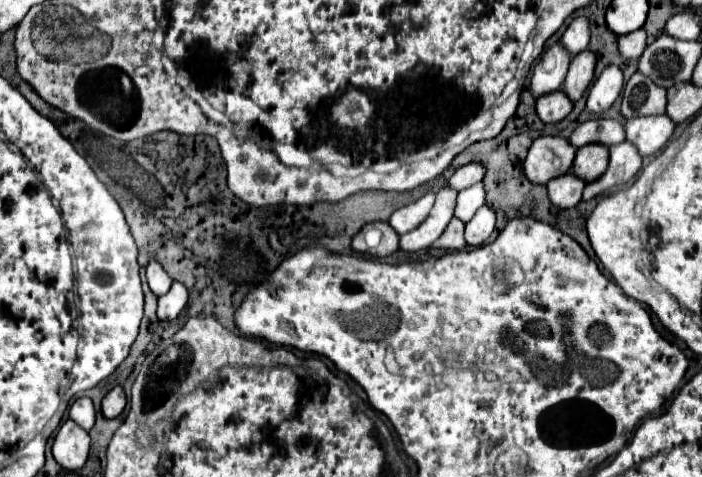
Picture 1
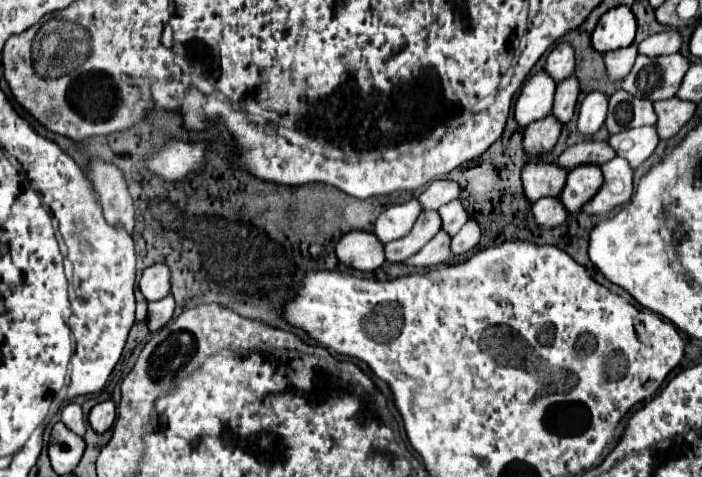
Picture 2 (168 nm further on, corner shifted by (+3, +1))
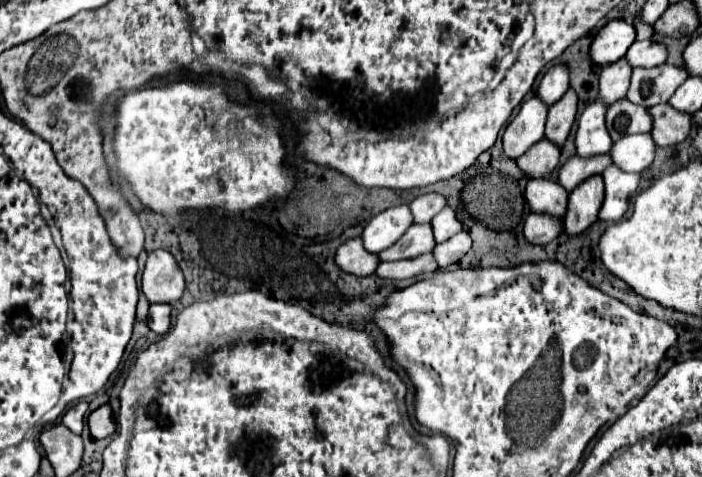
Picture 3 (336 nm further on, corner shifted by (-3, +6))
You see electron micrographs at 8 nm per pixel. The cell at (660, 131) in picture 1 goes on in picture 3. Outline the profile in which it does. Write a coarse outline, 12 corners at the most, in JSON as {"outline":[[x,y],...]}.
{"outline":[[629,134],[613,148],[613,164],[645,170],[655,158],[651,134]]}

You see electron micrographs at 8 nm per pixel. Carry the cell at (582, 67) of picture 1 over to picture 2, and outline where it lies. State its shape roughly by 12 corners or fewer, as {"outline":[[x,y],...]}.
{"outline":[[575,77],[557,85],[551,113],[561,125],[571,121],[579,83]]}

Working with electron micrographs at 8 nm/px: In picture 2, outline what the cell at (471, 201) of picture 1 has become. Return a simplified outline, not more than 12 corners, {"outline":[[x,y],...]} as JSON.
{"outline":[[459,199],[439,207],[441,229],[451,237],[467,223]]}

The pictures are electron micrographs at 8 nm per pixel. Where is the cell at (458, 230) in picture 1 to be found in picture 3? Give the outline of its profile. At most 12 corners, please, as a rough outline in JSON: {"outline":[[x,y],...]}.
{"outline":[[433,252],[411,260],[381,262],[381,278],[403,280],[435,272]]}

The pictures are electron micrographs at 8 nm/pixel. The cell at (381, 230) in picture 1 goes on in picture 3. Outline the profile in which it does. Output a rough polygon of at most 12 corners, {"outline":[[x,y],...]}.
{"outline":[[361,238],[337,248],[335,260],[345,272],[369,276],[381,262],[363,248]]}

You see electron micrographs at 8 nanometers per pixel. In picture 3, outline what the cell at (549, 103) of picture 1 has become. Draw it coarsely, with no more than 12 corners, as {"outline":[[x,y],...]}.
{"outline":[[535,142],[517,164],[529,178],[549,176],[559,162],[557,144]]}

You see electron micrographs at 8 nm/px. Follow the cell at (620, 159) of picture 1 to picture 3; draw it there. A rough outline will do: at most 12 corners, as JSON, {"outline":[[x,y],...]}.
{"outline":[[611,164],[603,172],[599,218],[617,222],[629,208],[639,174]]}

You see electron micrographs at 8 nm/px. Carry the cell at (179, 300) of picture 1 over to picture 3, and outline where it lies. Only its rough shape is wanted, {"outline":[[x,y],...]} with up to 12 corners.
{"outline":[[151,304],[147,324],[155,334],[171,326],[171,306]]}

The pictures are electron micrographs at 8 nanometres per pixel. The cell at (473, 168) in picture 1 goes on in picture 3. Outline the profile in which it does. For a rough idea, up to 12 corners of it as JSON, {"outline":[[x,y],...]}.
{"outline":[[443,194],[417,196],[409,206],[415,222],[429,222],[447,204]]}

